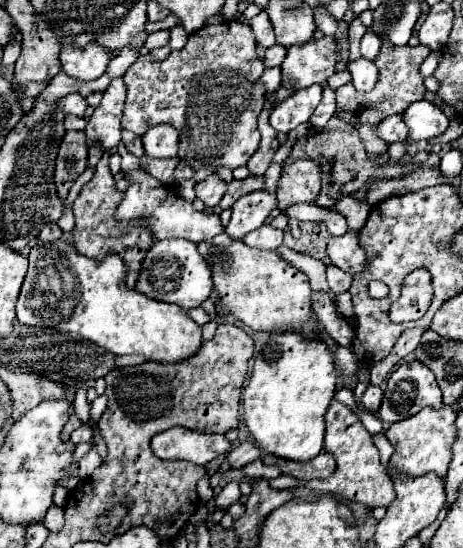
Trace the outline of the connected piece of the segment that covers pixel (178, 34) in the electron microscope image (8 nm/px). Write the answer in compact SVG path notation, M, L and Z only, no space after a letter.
M176 26L176 28L172 28L172 38L170 38L168 46L172 50L178 50L178 48L182 48L186 44L186 40L188 40L188 34L182 30L182 26Z

